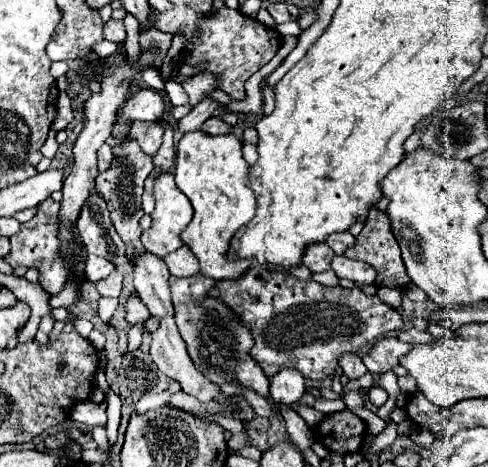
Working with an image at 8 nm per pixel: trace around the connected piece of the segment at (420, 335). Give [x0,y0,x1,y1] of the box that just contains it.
[397,328,433,344]

